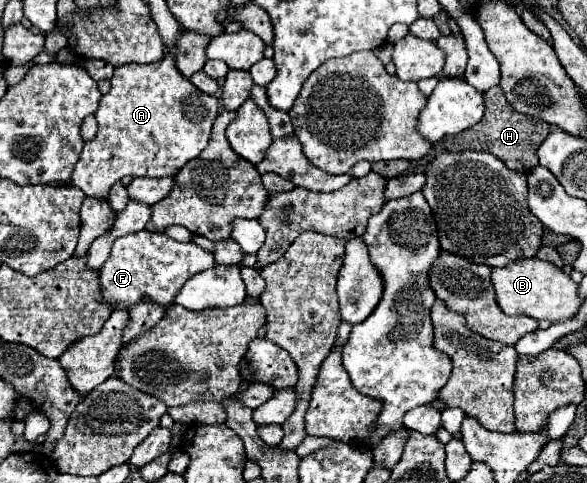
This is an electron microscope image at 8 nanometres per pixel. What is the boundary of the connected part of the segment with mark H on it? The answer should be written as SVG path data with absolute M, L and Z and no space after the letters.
M499 86L483 92L483 100L485 100L485 108L487 108L483 120L479 124L475 124L475 128L467 128L467 132L461 132L459 136L443 138L443 146L449 152L461 152L461 150L489 152L489 154L497 156L499 160L503 160L507 168L511 168L515 172L523 172L523 174L529 172L531 168L535 168L539 164L537 162L537 148L551 132L549 124L543 120L531 118L527 114L515 112L511 108L511 104L505 100Z

